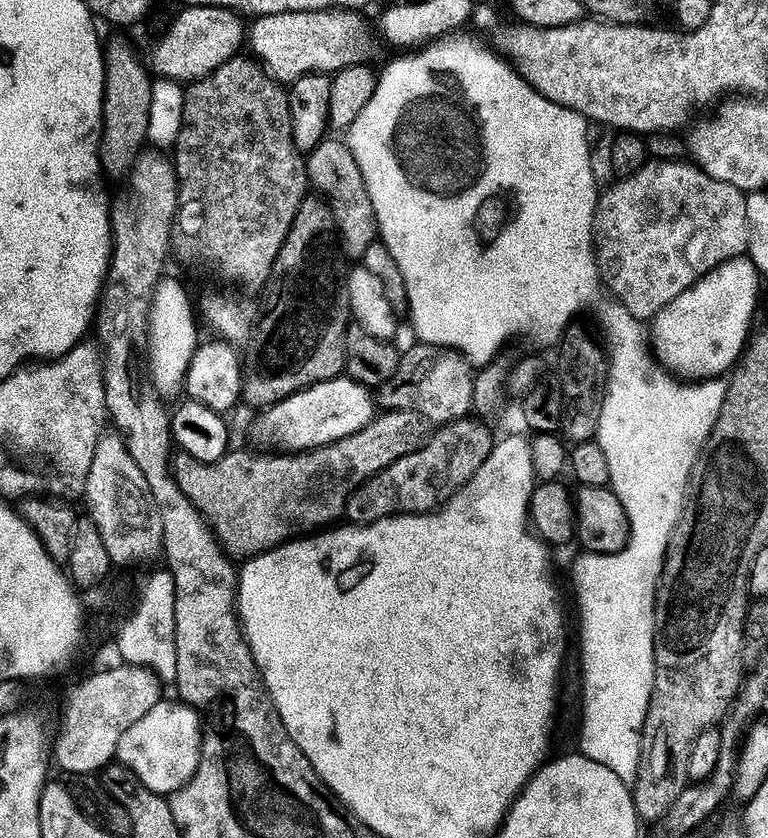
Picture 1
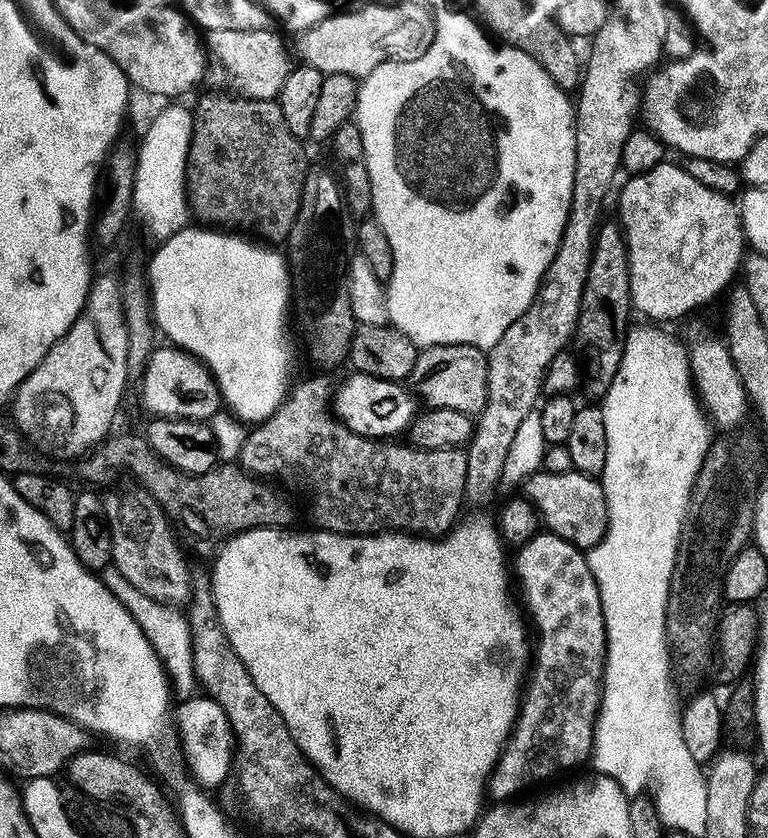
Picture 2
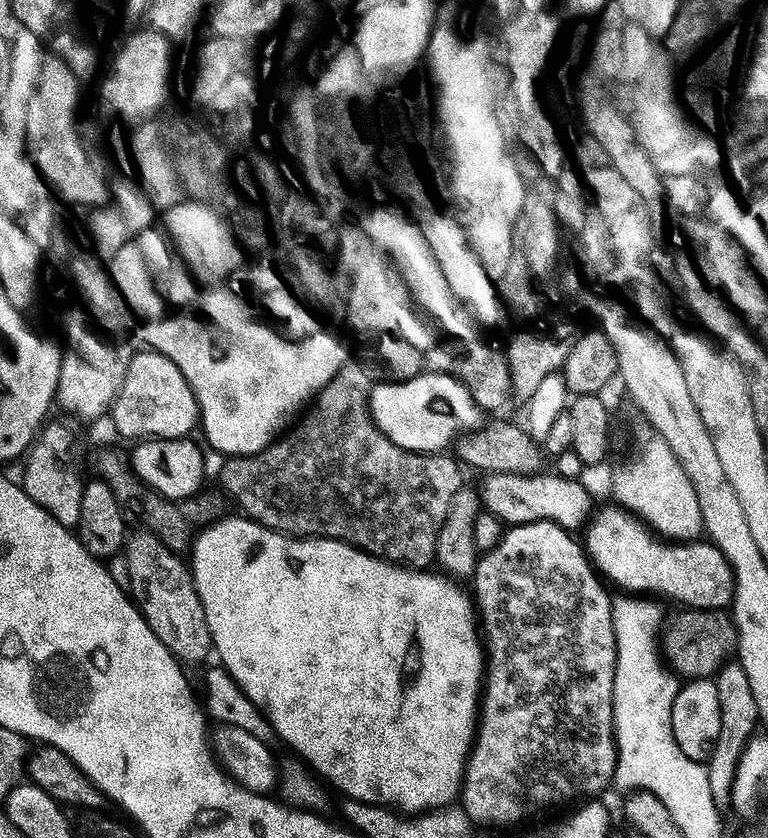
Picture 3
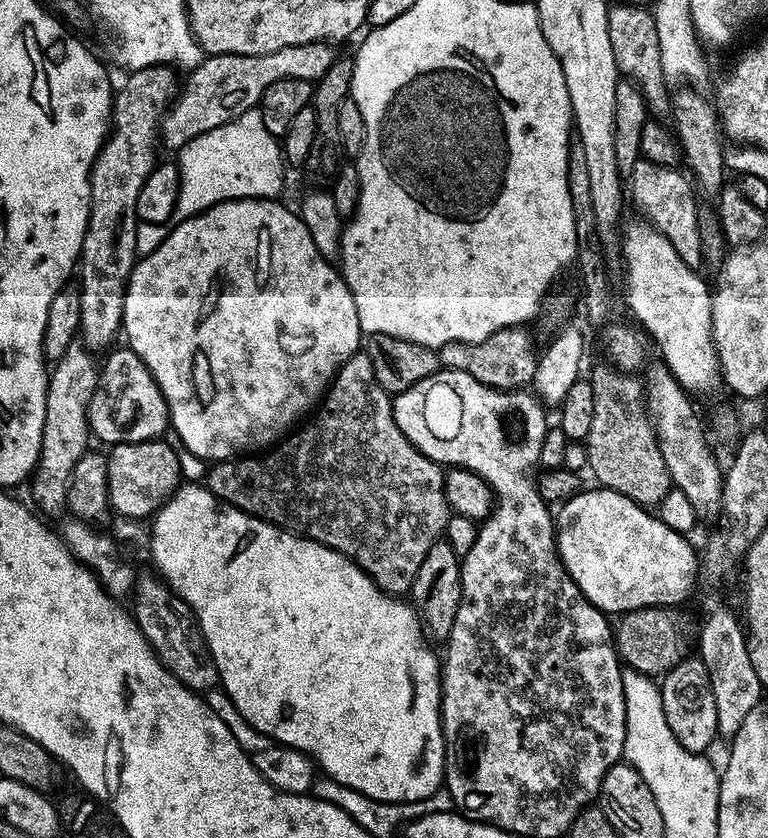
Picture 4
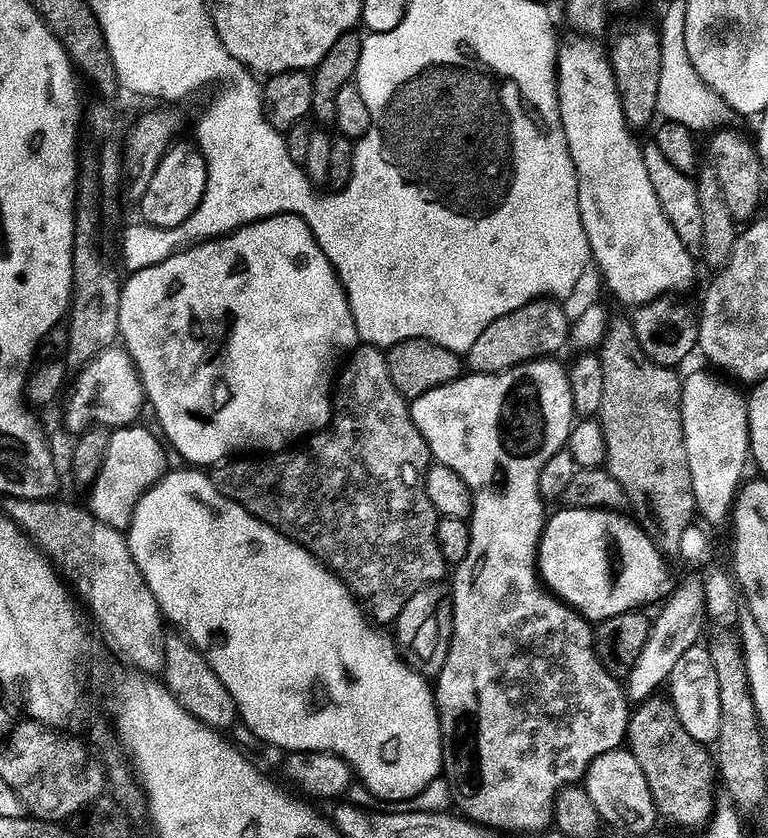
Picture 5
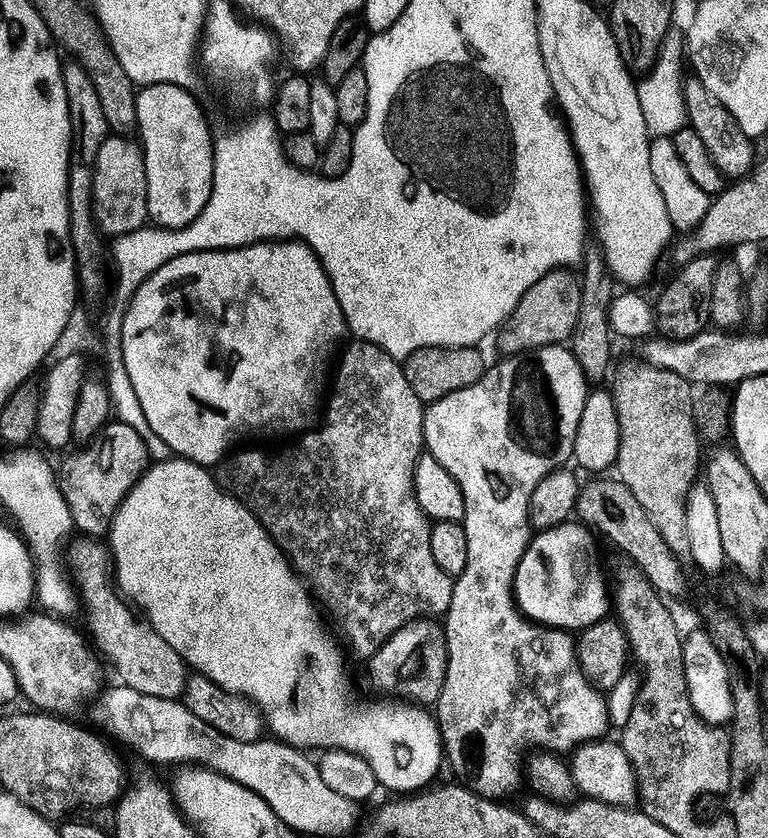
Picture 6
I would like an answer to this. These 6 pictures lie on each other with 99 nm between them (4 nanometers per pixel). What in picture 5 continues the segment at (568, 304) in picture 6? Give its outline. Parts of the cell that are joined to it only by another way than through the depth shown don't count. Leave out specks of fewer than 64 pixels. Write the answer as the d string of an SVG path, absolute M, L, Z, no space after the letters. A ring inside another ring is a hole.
M539 298L532 300L520 309L512 310L508 314L495 318L478 335L474 344L466 353L466 364L472 372L505 372L514 366L524 364L527 360L538 360L541 358L552 358L557 355L556 351L570 340L570 316L564 313L565 306L552 298Z

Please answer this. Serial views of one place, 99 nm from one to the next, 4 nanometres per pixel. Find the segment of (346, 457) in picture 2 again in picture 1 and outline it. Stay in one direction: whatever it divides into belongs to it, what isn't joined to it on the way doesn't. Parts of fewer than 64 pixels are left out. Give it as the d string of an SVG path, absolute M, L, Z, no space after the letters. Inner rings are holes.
M465 418L437 427L418 450L390 462L390 466L374 474L365 484L356 487L346 502L344 516L354 524L369 524L378 518L400 516L403 512L431 512L439 508L475 474L478 466L482 466L482 462L486 462L491 454L494 435L492 436L491 430L483 422L485 421L480 418Z

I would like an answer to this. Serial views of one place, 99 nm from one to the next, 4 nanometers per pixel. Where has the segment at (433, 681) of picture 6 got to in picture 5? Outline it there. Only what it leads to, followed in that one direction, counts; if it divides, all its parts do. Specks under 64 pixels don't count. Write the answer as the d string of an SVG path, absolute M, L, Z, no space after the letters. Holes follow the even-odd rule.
M442 584L428 585L413 594L394 621L394 639L401 659L405 660L416 672L426 678L434 678L445 665L446 654L453 632L453 606L449 589Z

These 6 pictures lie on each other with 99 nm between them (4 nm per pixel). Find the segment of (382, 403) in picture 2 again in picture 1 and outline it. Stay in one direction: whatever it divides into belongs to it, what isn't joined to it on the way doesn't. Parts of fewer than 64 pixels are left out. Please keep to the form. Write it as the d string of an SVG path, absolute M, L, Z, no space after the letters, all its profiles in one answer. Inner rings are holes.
M341 374L326 382L298 390L277 404L267 405L255 417L250 436L264 450L275 450L280 454L306 452L309 448L320 448L362 430L362 426L370 423L377 412L378 404L373 389L347 374Z

